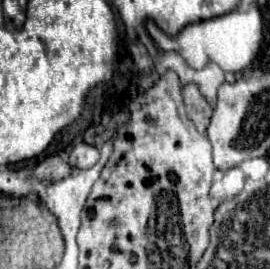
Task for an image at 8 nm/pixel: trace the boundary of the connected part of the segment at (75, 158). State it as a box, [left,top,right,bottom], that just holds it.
[70,142,100,168]

